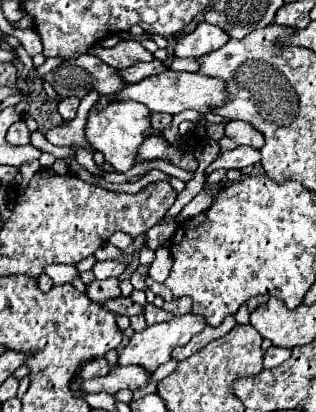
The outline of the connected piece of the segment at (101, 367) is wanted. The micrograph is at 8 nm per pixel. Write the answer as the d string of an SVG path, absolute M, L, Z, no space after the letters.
M104 357L100 359L92 359L88 363L84 363L84 367L80 369L80 379L92 379L92 377L104 377L108 375L110 367L108 367L108 361Z

